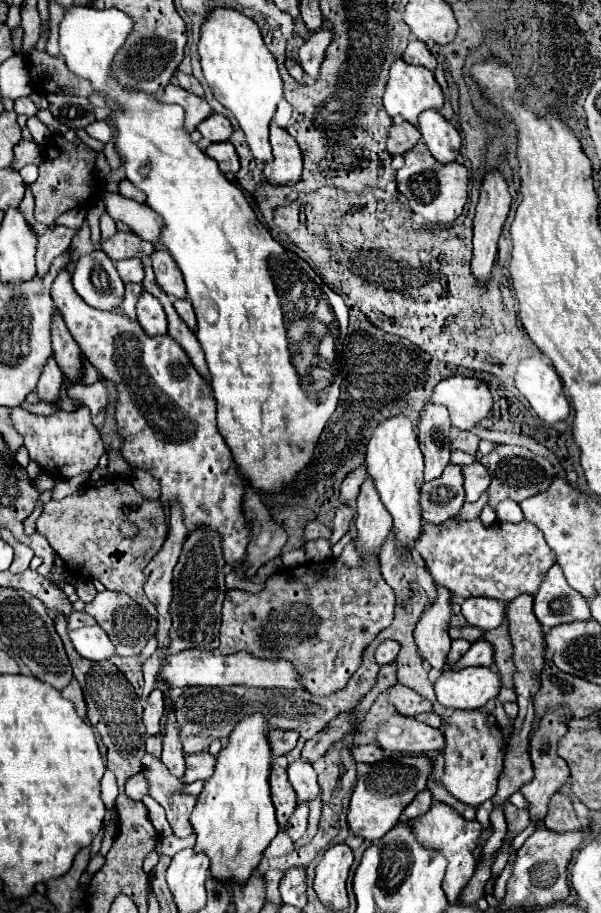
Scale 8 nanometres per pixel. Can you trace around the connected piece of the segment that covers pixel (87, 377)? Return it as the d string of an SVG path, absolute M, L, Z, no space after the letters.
M83 358L81 364L83 364L83 374L81 374L83 378L79 380L85 380L85 384L95 384L99 380L99 372L93 368L93 364L89 364L87 358Z

